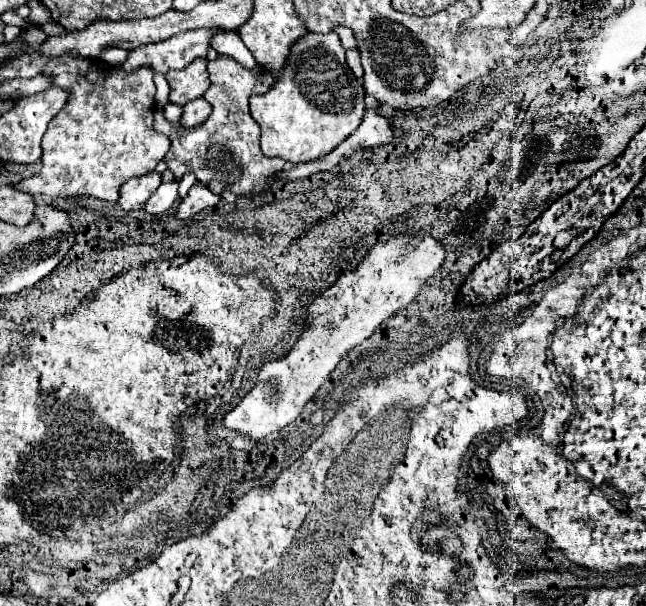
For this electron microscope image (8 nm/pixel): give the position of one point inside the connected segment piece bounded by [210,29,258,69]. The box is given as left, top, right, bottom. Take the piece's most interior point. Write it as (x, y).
(227, 43)

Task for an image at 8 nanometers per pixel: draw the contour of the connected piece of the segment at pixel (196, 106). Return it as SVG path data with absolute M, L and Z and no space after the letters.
M204 97L194 99L184 105L184 115L180 119L180 125L182 127L196 127L196 125L204 123L210 113L212 113L212 107Z

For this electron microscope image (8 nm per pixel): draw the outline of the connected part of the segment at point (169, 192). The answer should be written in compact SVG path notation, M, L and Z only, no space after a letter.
M178 181L162 183L158 191L154 191L154 195L144 205L144 211L148 211L150 215L160 215L172 207L176 197L178 197Z

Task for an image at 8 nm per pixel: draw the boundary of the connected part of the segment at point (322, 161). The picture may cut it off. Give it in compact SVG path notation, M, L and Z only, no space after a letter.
M366 109L366 115L360 127L348 139L344 139L344 143L340 143L340 147L336 147L330 155L322 155L320 159L314 159L312 163L300 163L300 165L294 165L292 169L284 169L276 175L276 179L296 181L296 179L320 173L320 171L328 171L358 149L370 149L370 147L386 145L390 141L392 141L390 121L378 115L374 109Z

